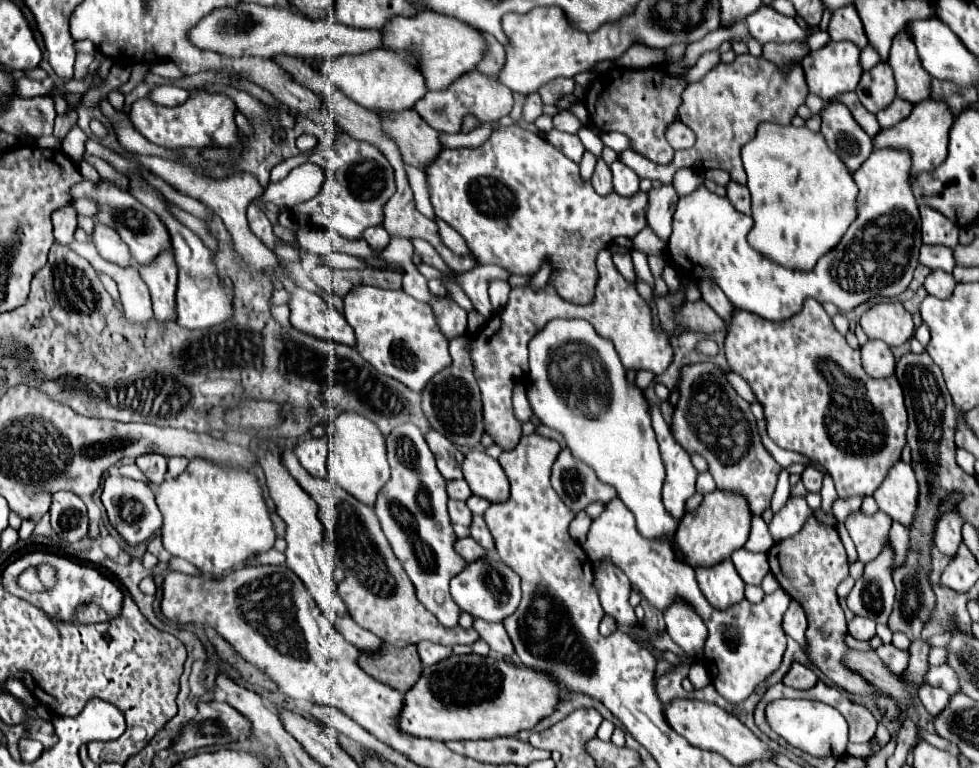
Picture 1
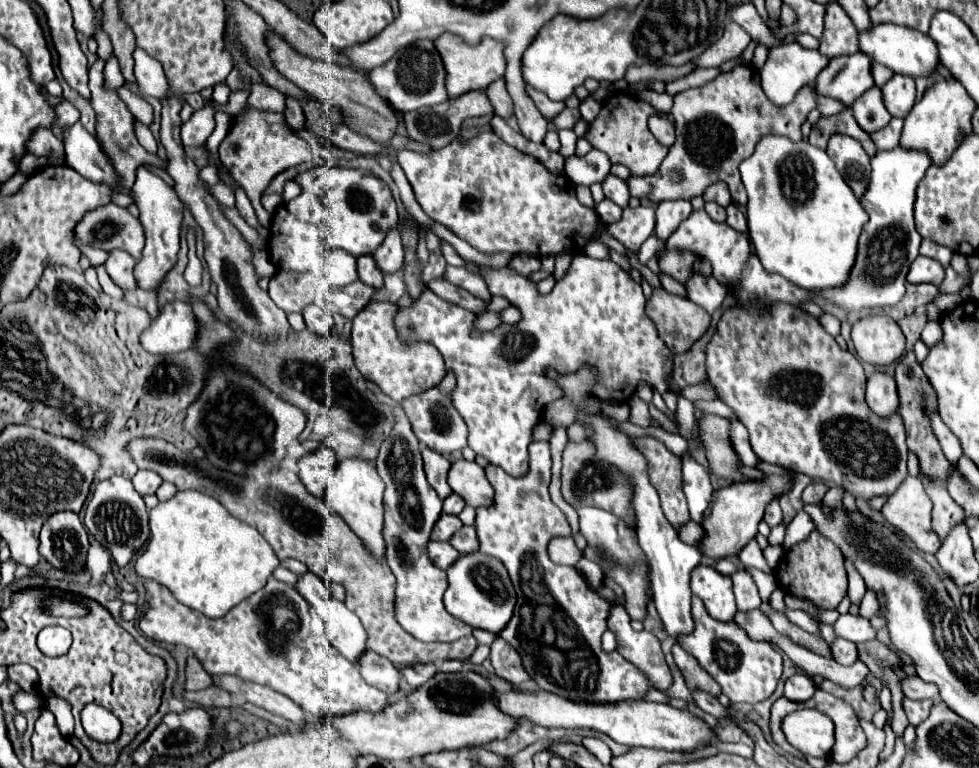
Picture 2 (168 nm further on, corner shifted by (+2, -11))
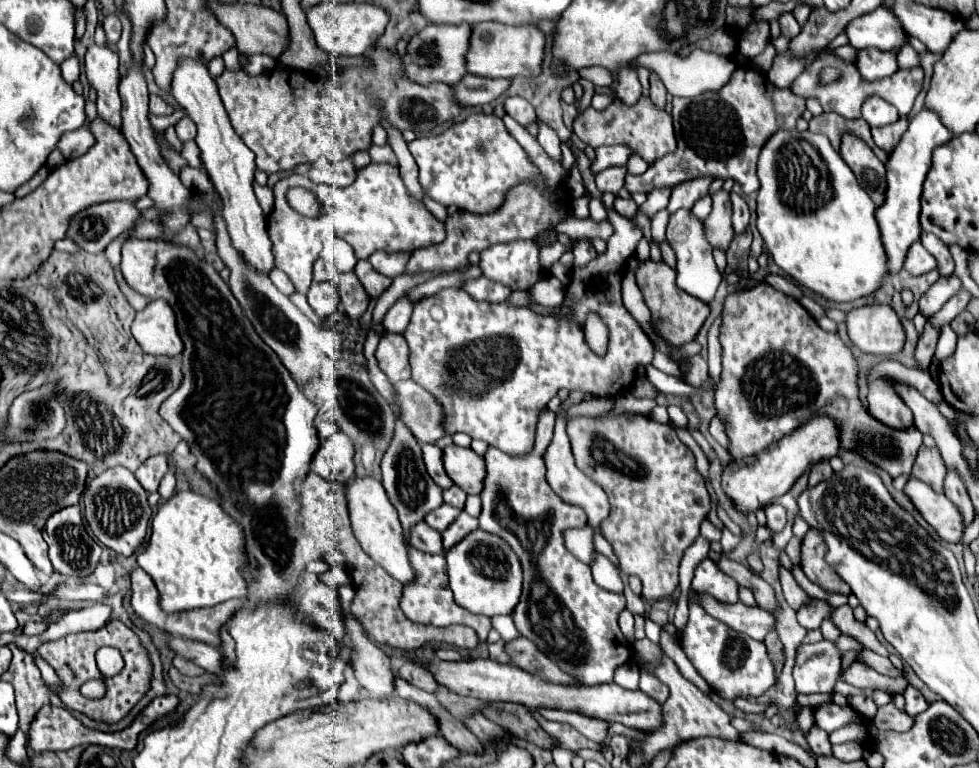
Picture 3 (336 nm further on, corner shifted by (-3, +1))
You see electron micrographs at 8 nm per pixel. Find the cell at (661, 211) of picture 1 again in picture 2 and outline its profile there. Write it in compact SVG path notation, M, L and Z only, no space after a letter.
M673 200L673 202L659 202L655 212L657 212L657 224L655 224L655 236L661 242L667 242L671 232L685 220L691 212L691 204L687 200Z

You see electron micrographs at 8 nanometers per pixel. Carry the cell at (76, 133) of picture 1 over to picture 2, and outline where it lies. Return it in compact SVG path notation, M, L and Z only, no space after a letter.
M71 102L53 104L53 110L55 110L55 122L51 124L51 130L63 142L63 132L67 126L73 126L79 120L79 110Z

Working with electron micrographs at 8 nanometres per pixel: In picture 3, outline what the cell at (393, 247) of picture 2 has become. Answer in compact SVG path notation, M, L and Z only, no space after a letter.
M374 252L368 262L372 264L372 268L384 276L396 278L404 272L404 264L408 262L408 256L396 256L392 252Z

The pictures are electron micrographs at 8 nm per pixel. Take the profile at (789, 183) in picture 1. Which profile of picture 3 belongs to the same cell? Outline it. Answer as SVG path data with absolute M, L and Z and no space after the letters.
M780 130L764 144L758 160L758 230L774 262L798 284L832 302L852 302L880 290L888 258L876 222L876 206L824 134Z

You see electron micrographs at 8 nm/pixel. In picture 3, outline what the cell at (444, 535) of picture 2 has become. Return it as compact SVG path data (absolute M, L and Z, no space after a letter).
M442 504L440 508L436 508L436 510L432 510L432 512L428 512L426 514L426 524L430 526L430 528L434 528L434 530L438 530L438 532L442 532L442 530L446 530L450 524L452 524L452 520L456 520L456 516L460 514L460 510L456 510L456 508L452 508L452 506L448 506L448 504Z

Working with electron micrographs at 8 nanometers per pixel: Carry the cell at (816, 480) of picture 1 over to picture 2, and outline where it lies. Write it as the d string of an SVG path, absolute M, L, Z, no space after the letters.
M811 482L805 490L803 490L803 502L805 504L819 504L825 496L825 492L829 490L827 482Z

